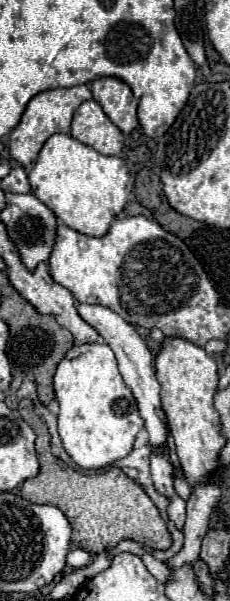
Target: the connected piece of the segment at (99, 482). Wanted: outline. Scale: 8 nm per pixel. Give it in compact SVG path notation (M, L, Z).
M31 400L21 402L17 410L37 434L35 448L37 448L39 464L41 464L39 474L23 482L21 496L33 504L57 506L71 522L71 528L73 528L71 542L77 548L93 556L93 554L111 550L111 546L117 546L121 540L135 540L153 550L167 550L171 546L171 534L167 530L165 520L161 518L157 506L151 502L151 498L145 494L145 490L135 480L131 480L117 466L111 466L109 470L101 474L75 472L59 458L53 458L51 436L49 436L47 424L39 416L33 414Z

